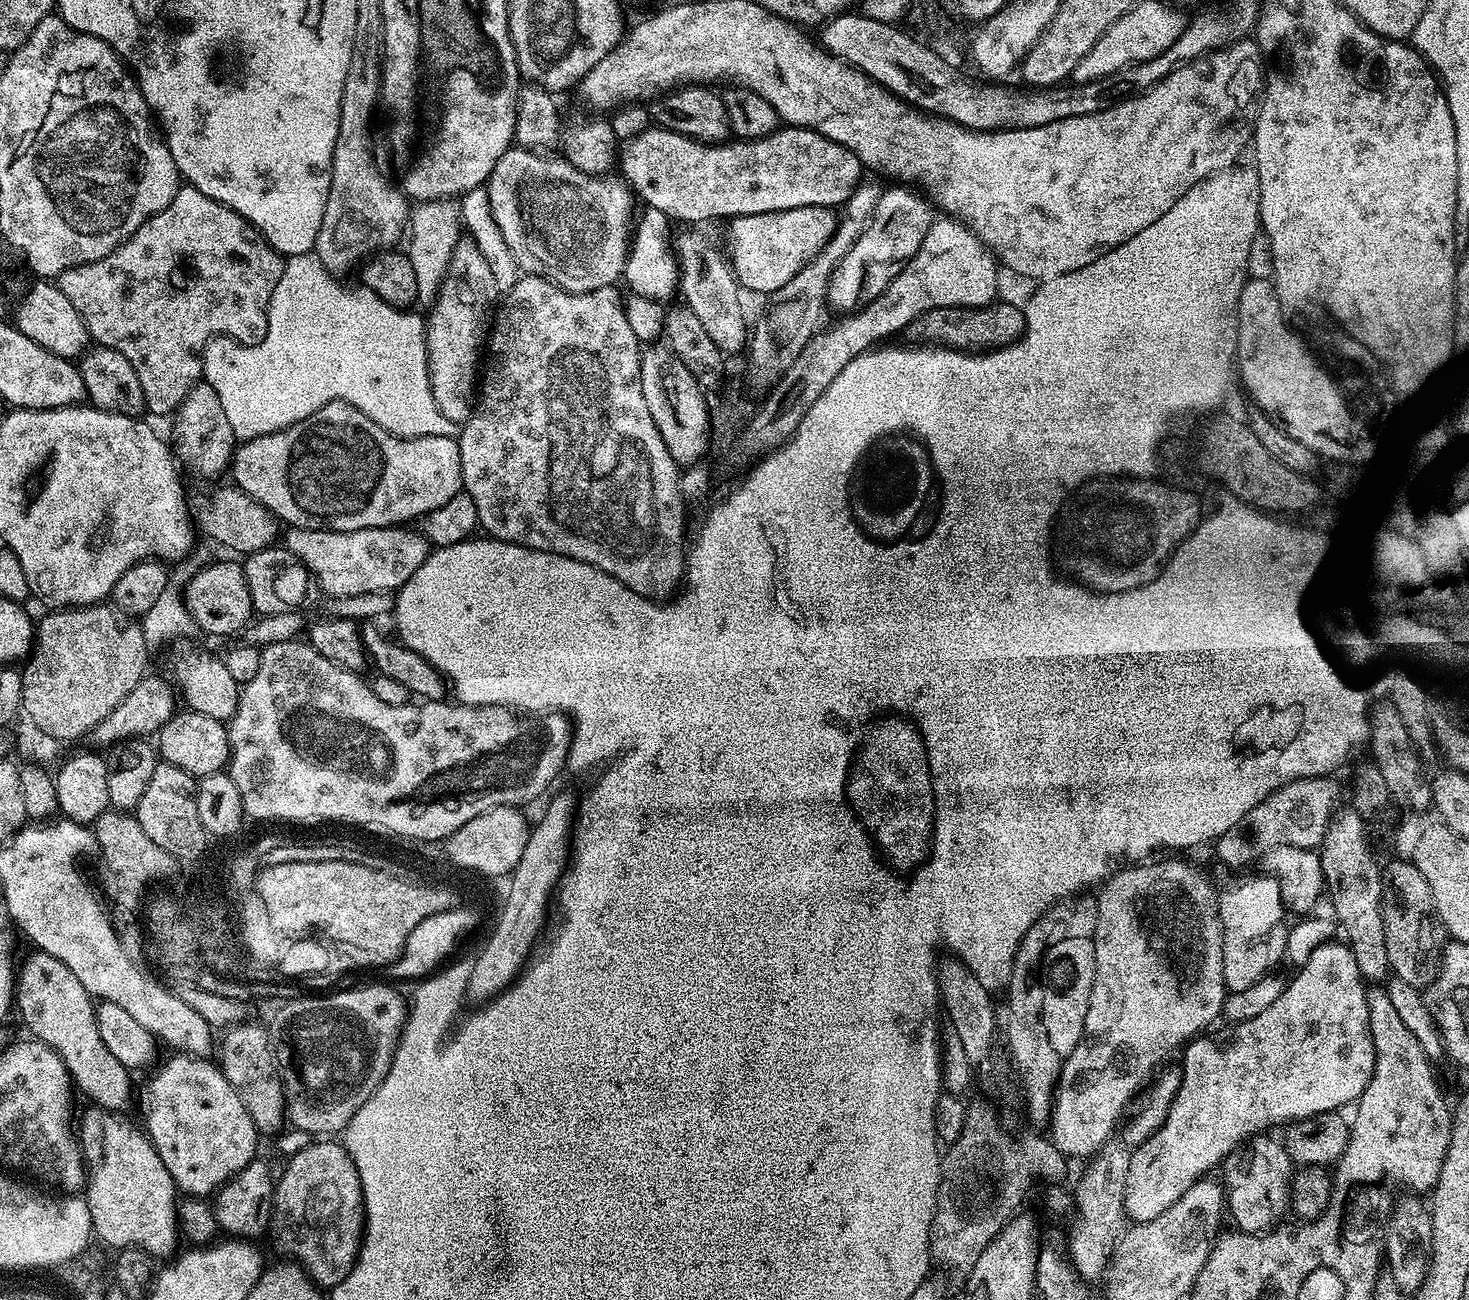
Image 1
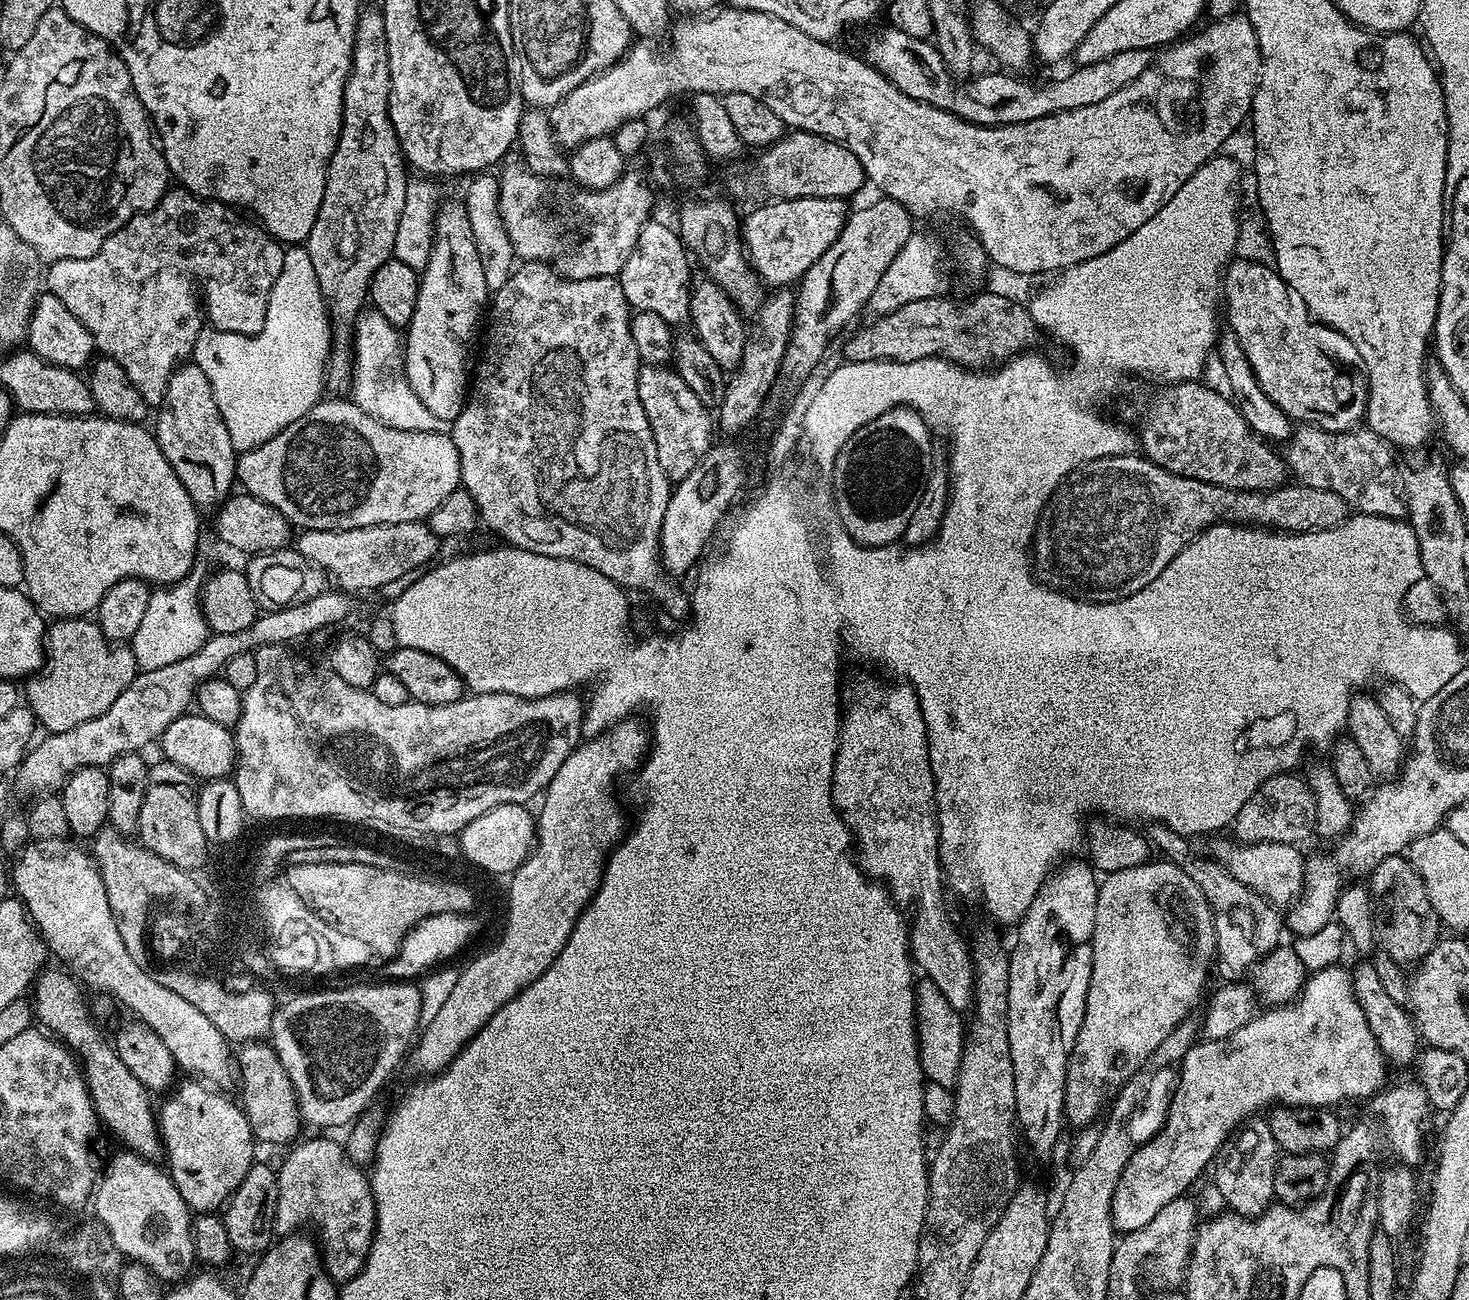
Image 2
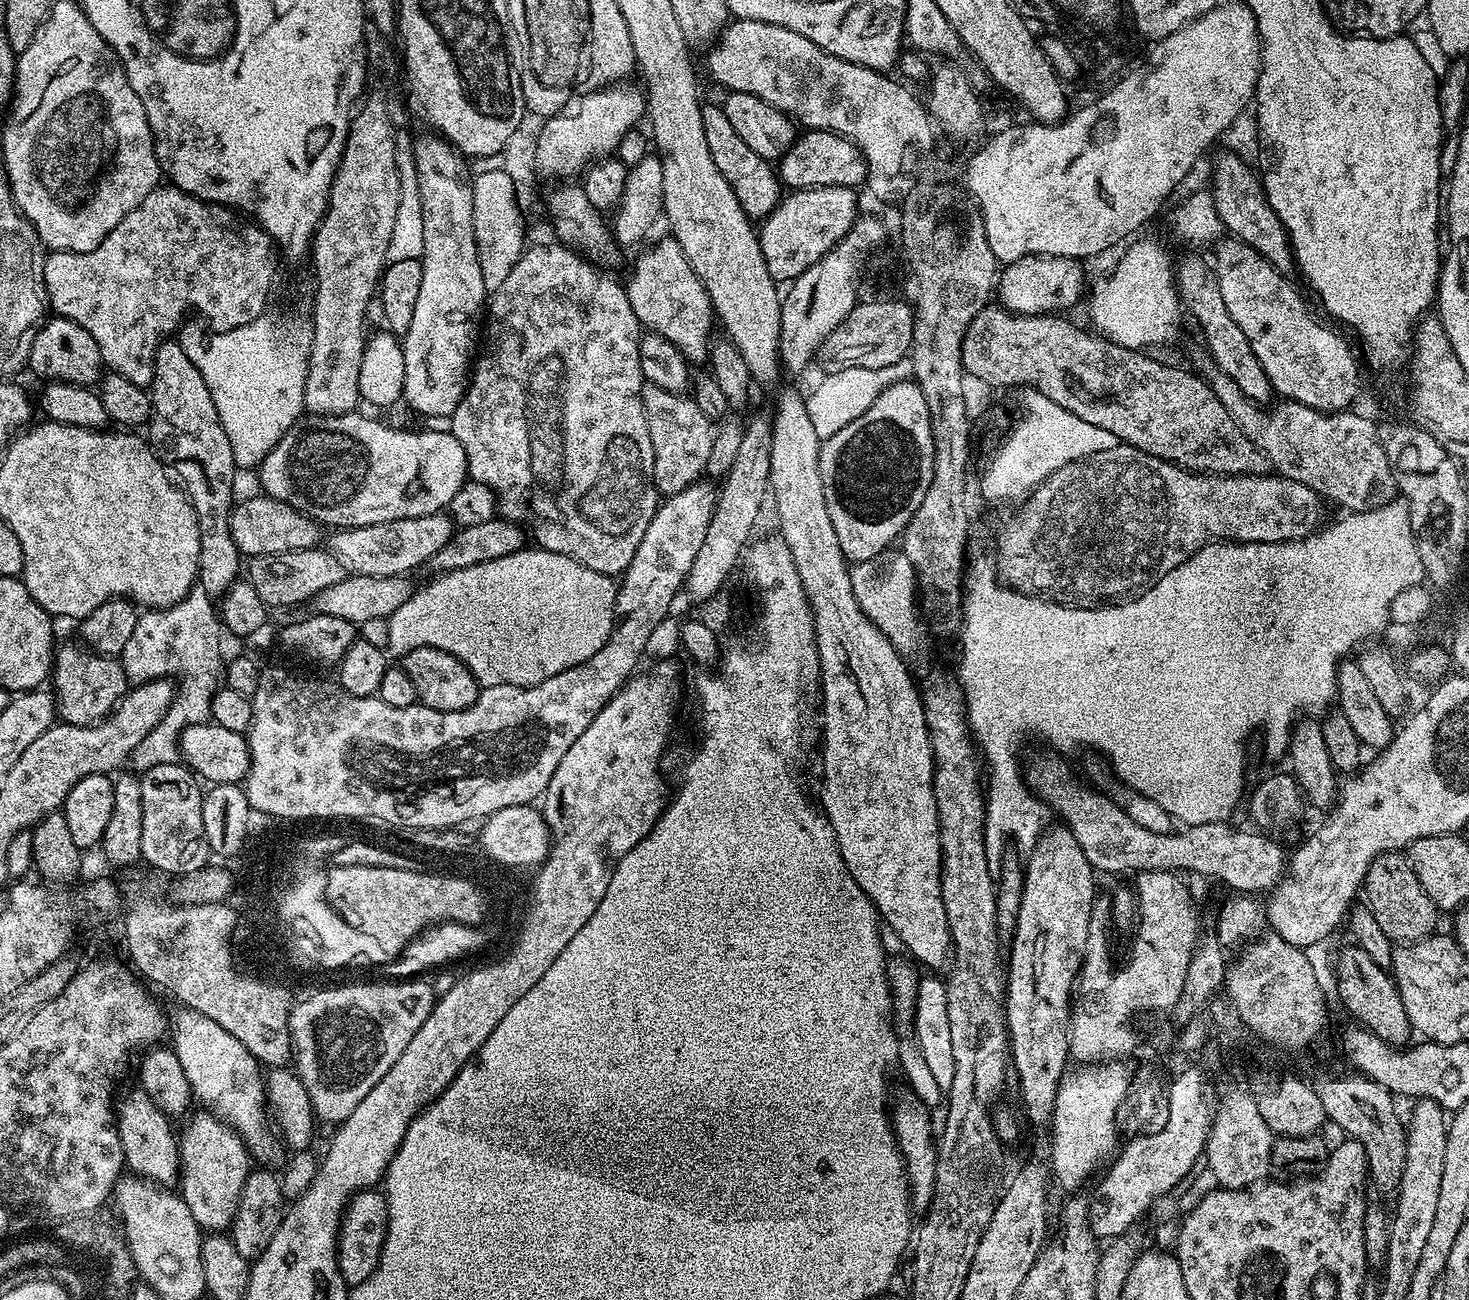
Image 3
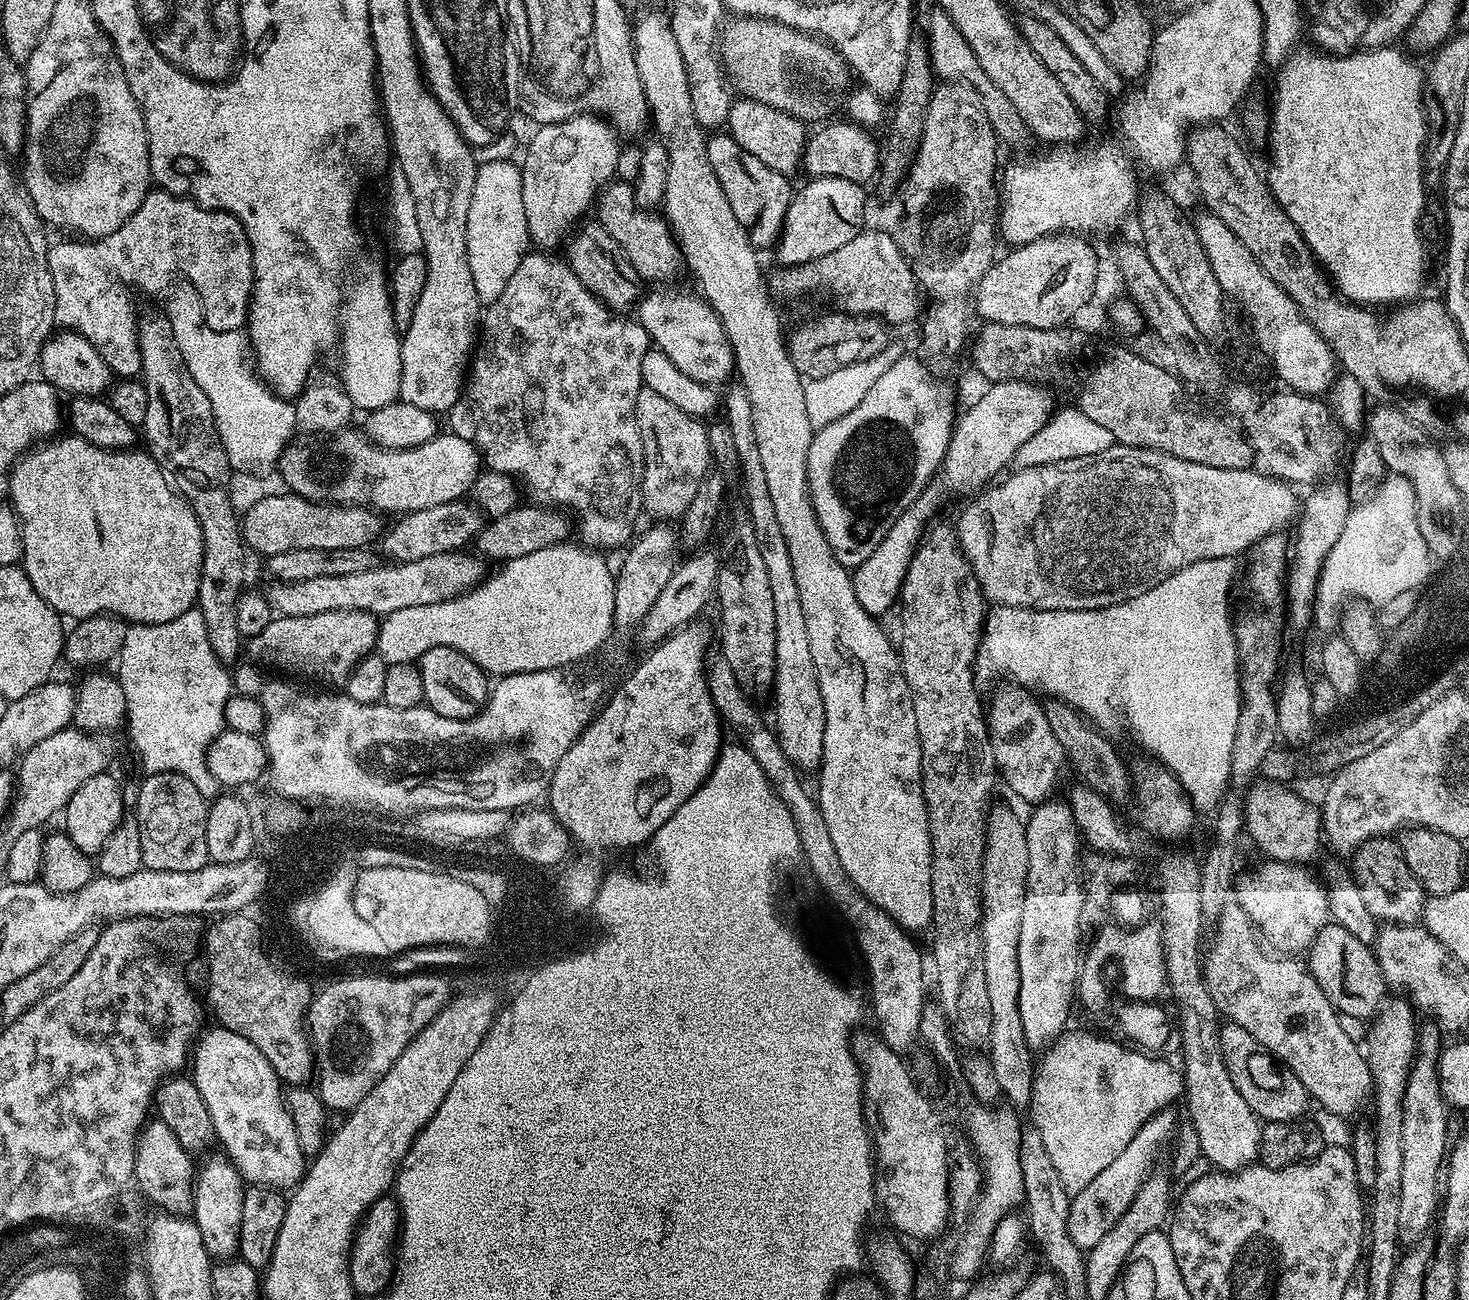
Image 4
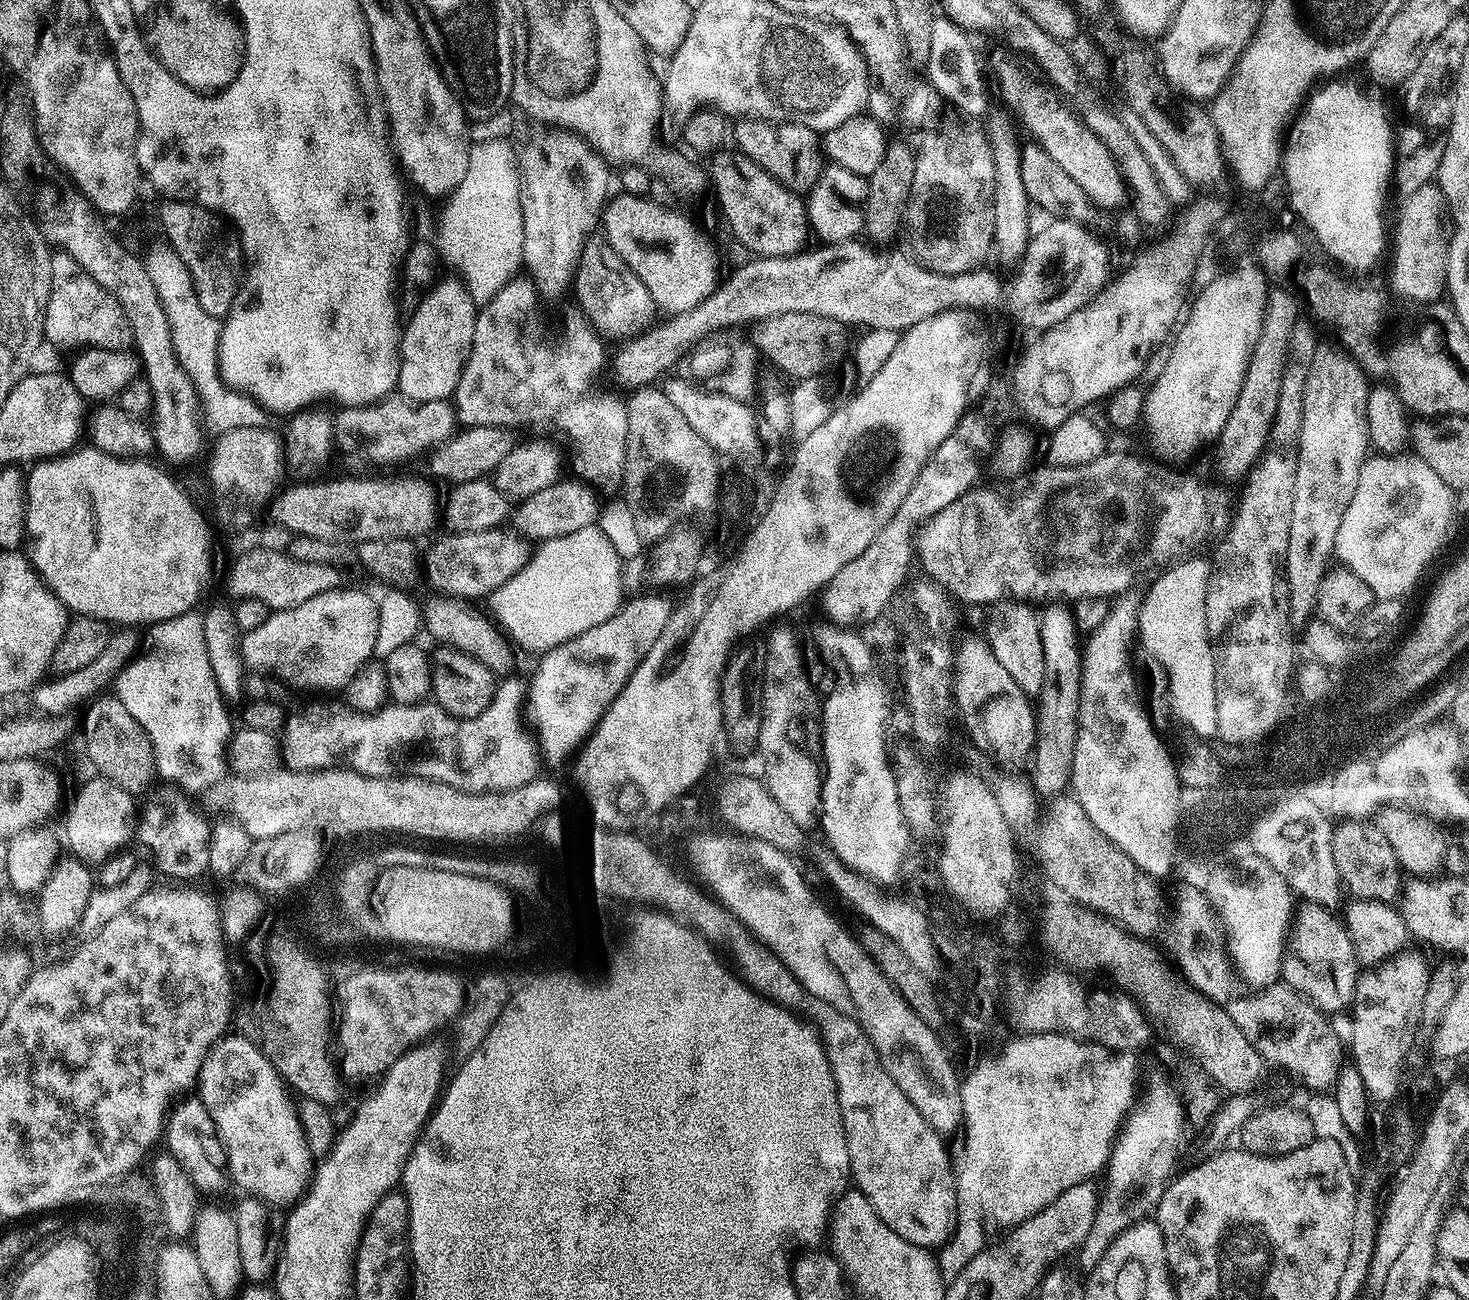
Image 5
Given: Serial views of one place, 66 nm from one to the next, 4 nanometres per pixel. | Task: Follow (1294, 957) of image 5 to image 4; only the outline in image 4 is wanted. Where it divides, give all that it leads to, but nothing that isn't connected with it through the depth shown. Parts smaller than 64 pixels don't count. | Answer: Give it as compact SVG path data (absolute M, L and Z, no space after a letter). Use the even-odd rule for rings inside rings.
M1333 922L1325 923L1324 928L1311 937L1310 944L1312 949L1306 955L1306 963L1318 986L1322 986L1322 994L1326 994L1337 1012L1345 1017L1371 1021L1381 1011L1386 1000L1384 975L1376 961L1375 951L1354 938L1340 924Z

